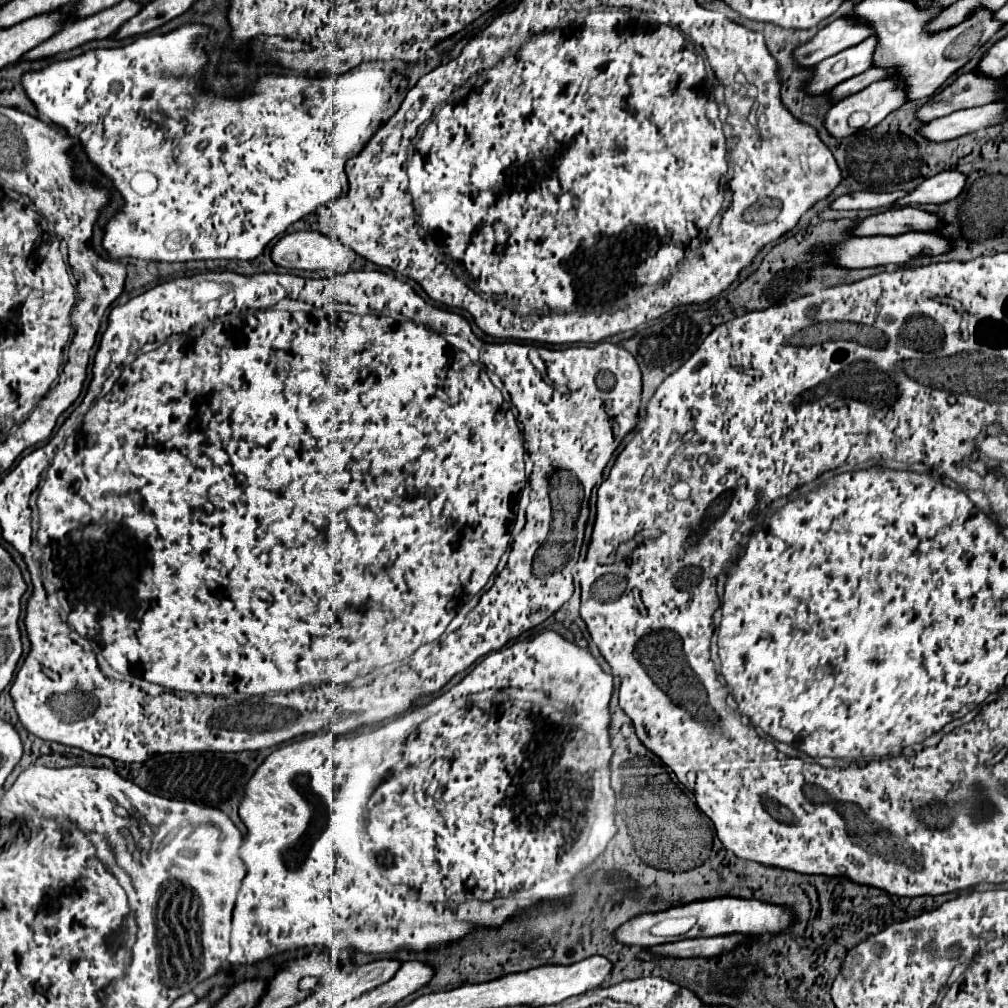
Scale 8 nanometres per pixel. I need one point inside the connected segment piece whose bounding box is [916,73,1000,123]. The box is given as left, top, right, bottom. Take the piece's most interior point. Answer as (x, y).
(969, 90)

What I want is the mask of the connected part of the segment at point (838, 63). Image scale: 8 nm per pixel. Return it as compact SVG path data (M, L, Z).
M868 37L862 43L814 65L814 81L810 81L810 89L806 93L822 93L822 89L834 89L838 83L870 69L874 47L876 37Z

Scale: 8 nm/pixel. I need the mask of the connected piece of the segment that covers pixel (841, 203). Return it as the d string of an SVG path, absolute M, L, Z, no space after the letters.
M852 191L848 195L840 195L830 203L830 209L888 209L896 199L904 197L904 191L894 193L876 193L876 191Z

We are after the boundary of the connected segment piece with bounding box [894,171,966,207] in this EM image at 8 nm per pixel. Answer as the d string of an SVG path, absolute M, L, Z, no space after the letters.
M944 171L922 181L918 189L912 189L910 193L906 193L906 197L902 201L896 201L894 207L908 207L908 205L920 205L920 203L946 203L956 199L964 189L964 185L966 185L966 177L962 173Z

